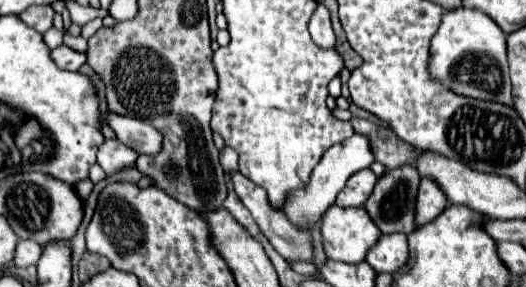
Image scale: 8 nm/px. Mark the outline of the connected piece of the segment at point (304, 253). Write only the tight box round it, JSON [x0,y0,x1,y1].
[229,170,313,262]

